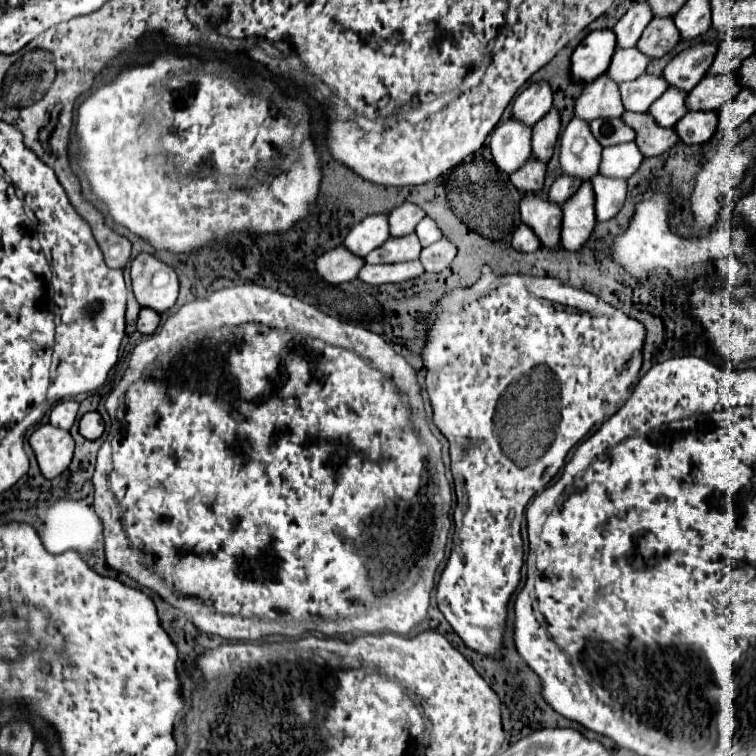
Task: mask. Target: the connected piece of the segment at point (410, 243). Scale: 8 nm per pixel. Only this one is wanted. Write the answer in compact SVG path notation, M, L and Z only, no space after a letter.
M415 233L407 237L397 237L397 239L387 239L379 249L371 251L365 257L365 263L377 265L377 263L405 263L405 261L415 261L421 253L421 245Z

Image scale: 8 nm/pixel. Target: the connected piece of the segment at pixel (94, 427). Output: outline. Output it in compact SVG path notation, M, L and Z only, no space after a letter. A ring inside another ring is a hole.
M91 411L91 413L85 413L79 421L79 433L85 437L85 439L99 439L103 435L103 421L101 421L101 415L97 411Z

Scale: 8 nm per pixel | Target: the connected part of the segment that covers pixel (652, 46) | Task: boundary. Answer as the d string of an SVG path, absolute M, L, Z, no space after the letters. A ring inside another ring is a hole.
M653 19L645 27L645 31L637 43L637 49L643 55L647 55L649 59L659 59L659 57L667 55L679 43L679 39L681 37L679 37L679 31L677 31L673 19Z

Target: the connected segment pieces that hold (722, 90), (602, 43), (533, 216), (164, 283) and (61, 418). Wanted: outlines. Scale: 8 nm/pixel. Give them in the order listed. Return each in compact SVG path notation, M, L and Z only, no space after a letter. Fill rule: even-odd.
M707 75L703 77L697 87L687 97L687 111L719 111L727 99L735 97L739 91L737 79L725 75Z
M609 29L591 31L571 55L571 79L591 83L603 75L615 53L615 35Z
M525 195L521 199L521 221L533 229L543 247L559 249L561 209L539 195Z
M139 253L131 263L131 289L141 307L165 313L177 301L179 279L175 271L157 257Z
M61 401L53 407L51 411L51 425L55 427L61 427L61 429L71 429L71 425L75 423L75 417L77 417L77 409L79 409L79 403L77 401Z

